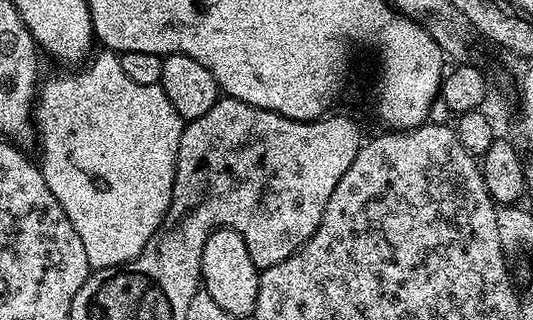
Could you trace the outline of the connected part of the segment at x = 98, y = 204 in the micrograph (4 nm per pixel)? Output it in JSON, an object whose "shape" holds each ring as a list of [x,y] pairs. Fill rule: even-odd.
{"shape":[[[100,50],[91,57],[79,70],[72,70],[69,76],[52,76],[41,83],[38,88],[38,99],[34,105],[34,128],[40,132],[40,173],[46,178],[46,186],[50,186],[50,194],[58,198],[58,206],[66,210],[66,218],[70,218],[70,226],[78,230],[78,238],[82,238],[82,247],[86,249],[89,269],[116,268],[134,259],[150,242],[150,238],[158,230],[164,220],[172,201],[172,187],[176,177],[176,159],[178,158],[178,142],[182,138],[182,130],[186,121],[174,110],[170,98],[161,90],[159,83],[143,84],[135,80],[126,69],[120,65],[121,57],[111,50]]]}

